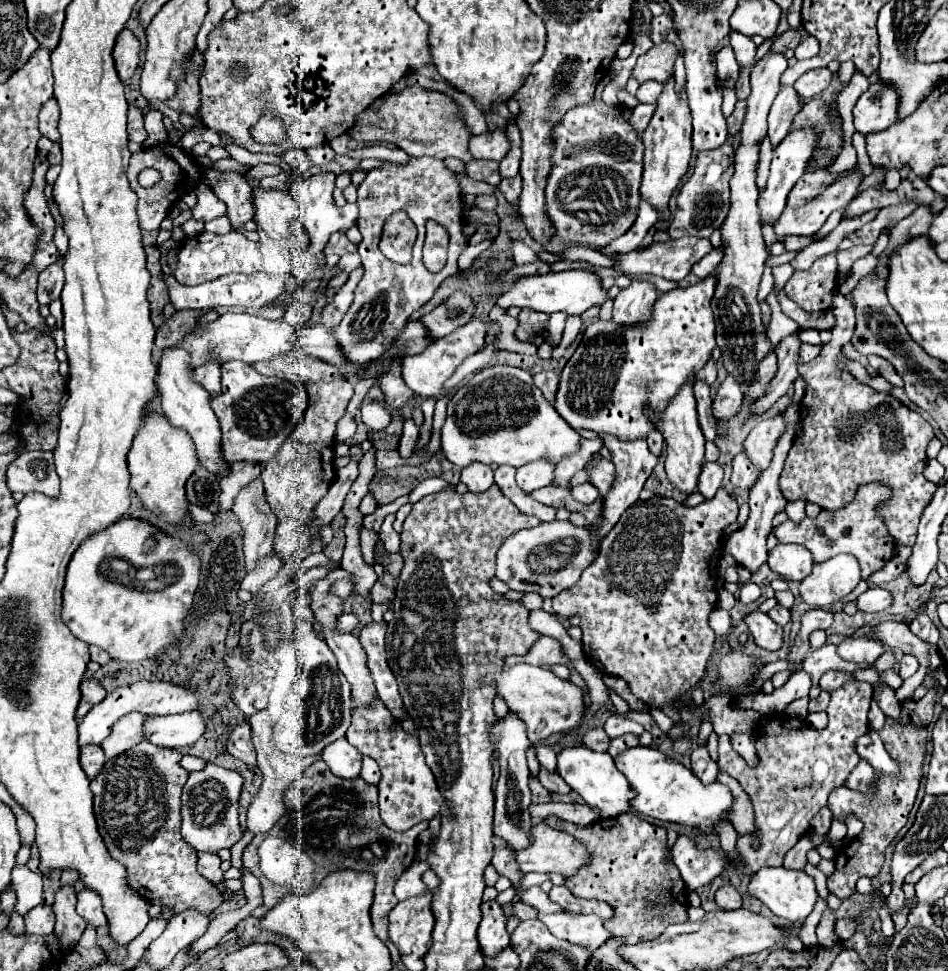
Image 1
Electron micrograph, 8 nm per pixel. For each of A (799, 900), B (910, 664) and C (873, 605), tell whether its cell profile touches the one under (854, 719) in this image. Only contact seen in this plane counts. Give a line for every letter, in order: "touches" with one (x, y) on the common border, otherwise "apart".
A: touches (764, 867)
B: apart
C: apart

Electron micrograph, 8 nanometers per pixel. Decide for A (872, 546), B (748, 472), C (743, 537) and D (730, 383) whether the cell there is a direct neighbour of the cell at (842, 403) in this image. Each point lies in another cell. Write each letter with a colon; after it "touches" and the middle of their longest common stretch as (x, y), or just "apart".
A: touches (878, 507)
B: apart
C: touches (781, 472)
D: apart

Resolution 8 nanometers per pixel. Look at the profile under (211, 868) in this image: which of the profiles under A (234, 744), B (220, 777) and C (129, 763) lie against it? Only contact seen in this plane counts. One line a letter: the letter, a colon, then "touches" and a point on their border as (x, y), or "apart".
A: apart
B: touches (207, 852)
C: touches (206, 879)

